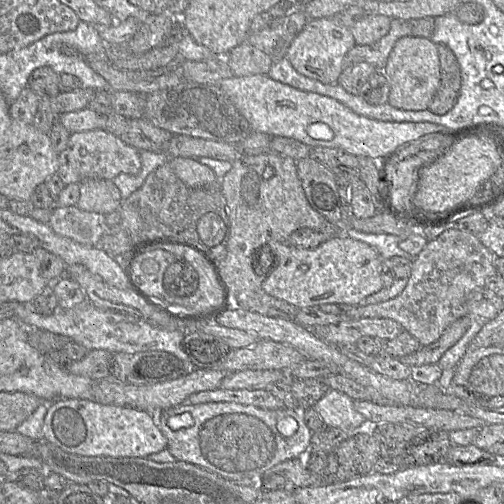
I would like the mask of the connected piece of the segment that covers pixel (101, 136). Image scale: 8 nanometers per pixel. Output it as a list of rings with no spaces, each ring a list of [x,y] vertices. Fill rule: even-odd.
[[[105,129],[71,133],[67,147],[59,153],[57,173],[65,185],[87,179],[113,180],[118,175],[136,175],[141,169],[139,151]]]

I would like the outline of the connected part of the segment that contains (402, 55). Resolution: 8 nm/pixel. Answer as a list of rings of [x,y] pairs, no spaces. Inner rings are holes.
[[[404,36],[396,42],[382,70],[389,81],[391,106],[403,110],[428,109],[441,80],[438,46],[428,38]]]

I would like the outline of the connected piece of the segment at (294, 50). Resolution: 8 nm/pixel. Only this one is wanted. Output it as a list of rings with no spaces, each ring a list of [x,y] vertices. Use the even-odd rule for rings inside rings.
[[[333,18],[311,19],[291,43],[285,58],[300,74],[324,84],[338,83],[348,51],[356,45],[351,28],[336,23]]]

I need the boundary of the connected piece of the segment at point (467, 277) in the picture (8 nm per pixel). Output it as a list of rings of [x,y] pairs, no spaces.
[[[449,229],[429,241],[413,259],[408,283],[395,298],[377,304],[353,306],[345,313],[337,315],[324,313],[319,307],[298,308],[293,321],[303,327],[312,328],[364,318],[388,318],[398,322],[422,346],[427,346],[436,342],[453,322],[467,315],[469,293],[485,288],[486,279],[492,274],[498,274],[494,260],[495,255],[477,236],[470,232]]]

